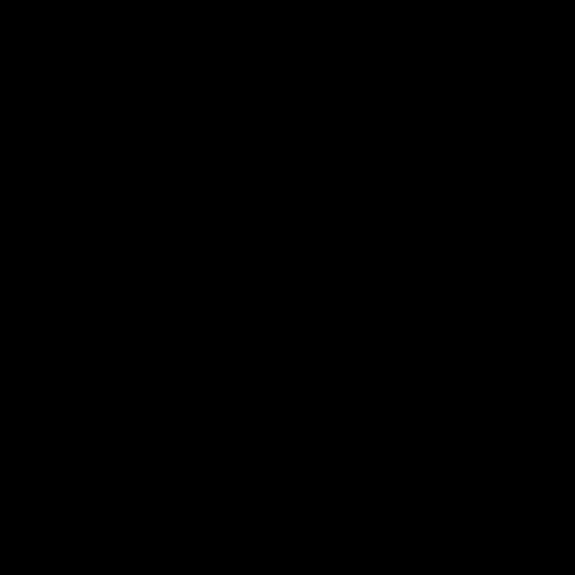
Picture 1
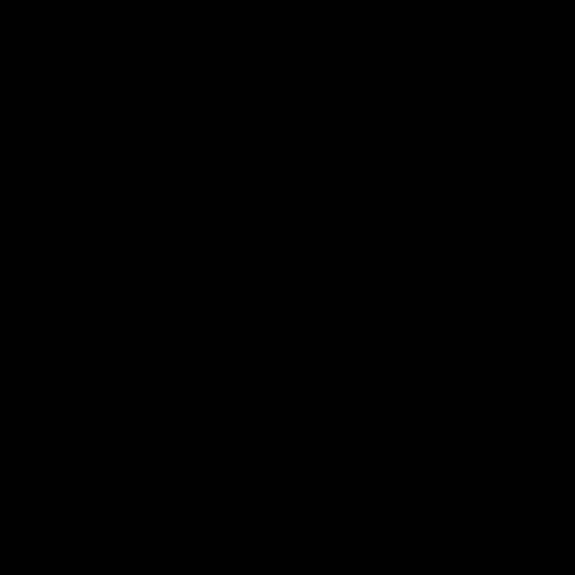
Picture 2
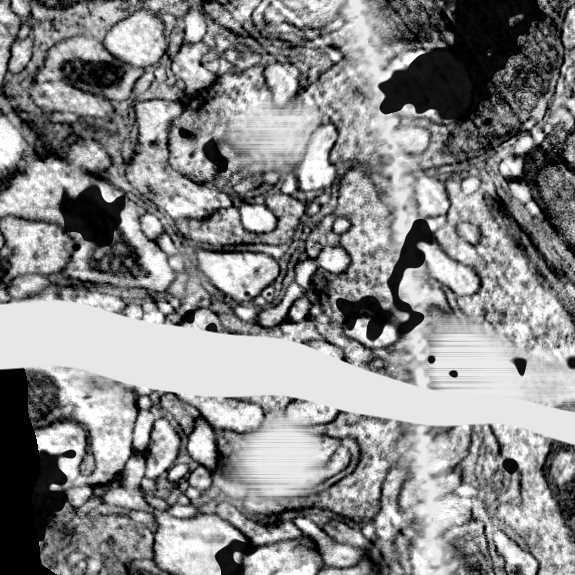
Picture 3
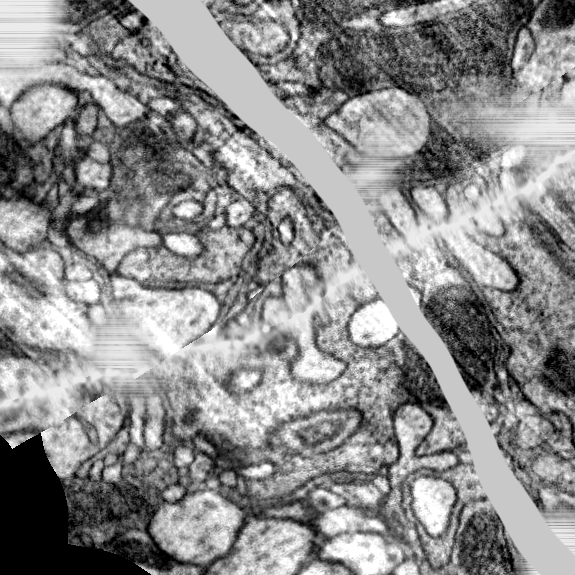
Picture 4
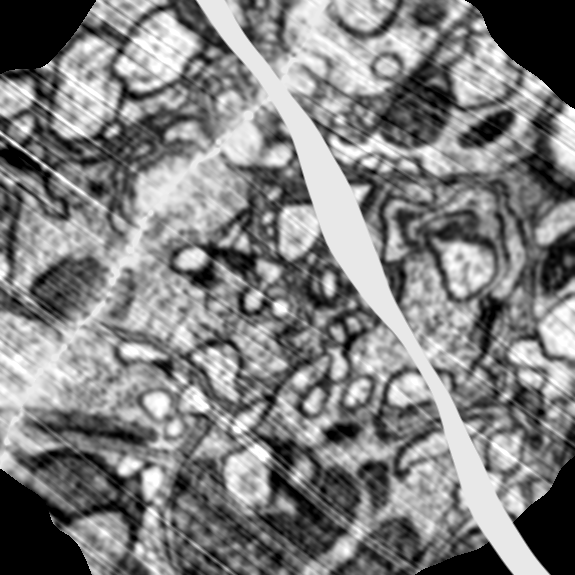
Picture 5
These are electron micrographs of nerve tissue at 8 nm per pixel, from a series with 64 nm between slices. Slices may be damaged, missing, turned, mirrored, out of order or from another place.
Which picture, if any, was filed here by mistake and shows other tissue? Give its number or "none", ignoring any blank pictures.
none

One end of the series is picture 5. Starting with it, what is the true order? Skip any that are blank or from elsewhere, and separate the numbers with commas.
5, 3, 4

